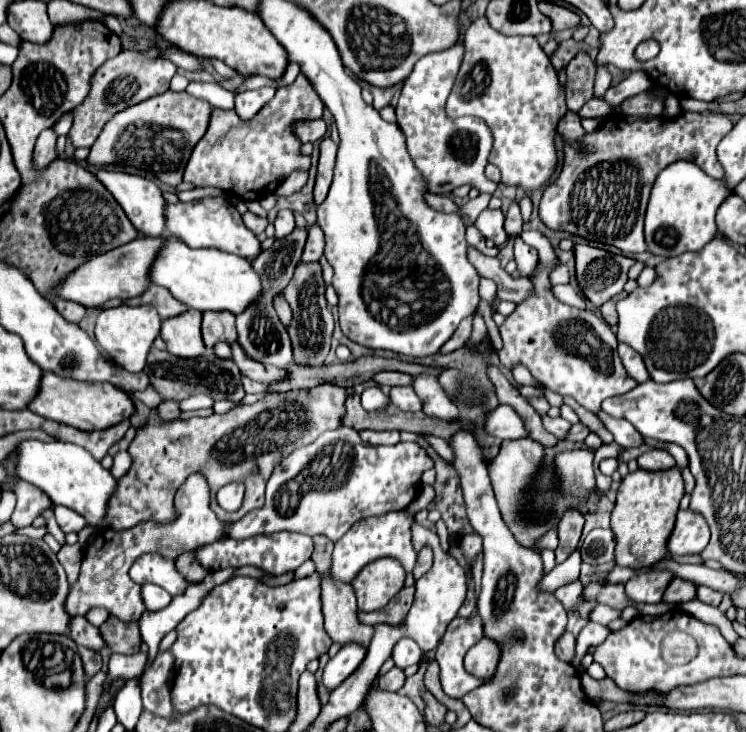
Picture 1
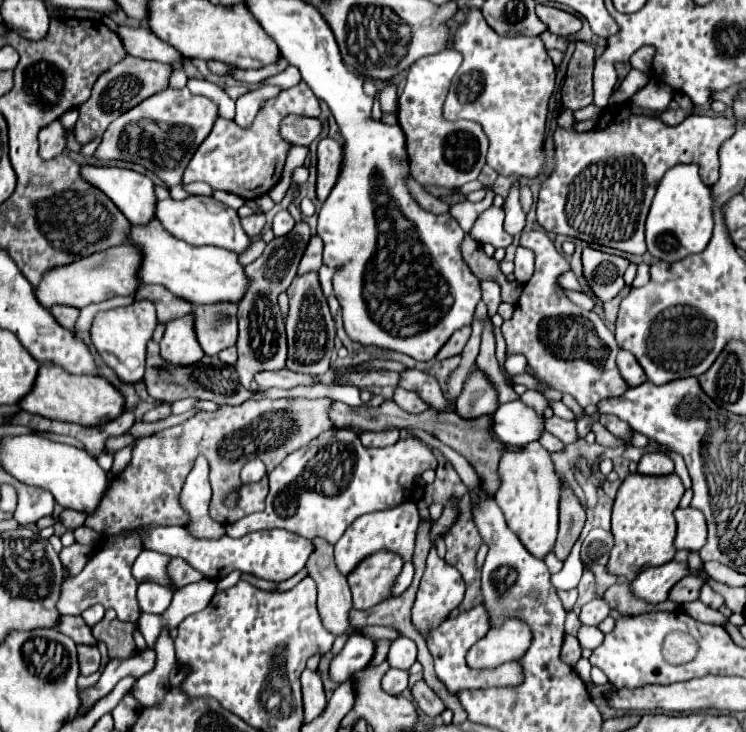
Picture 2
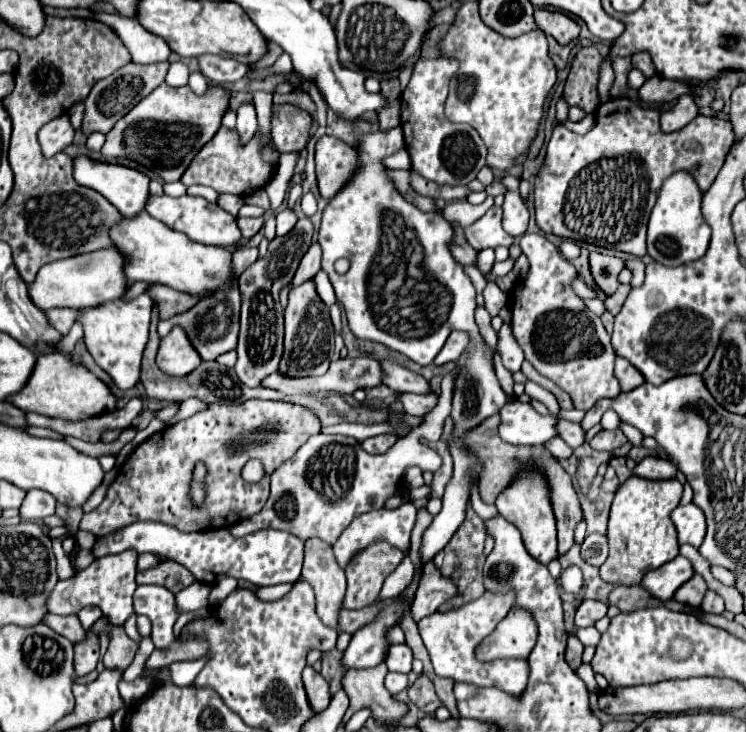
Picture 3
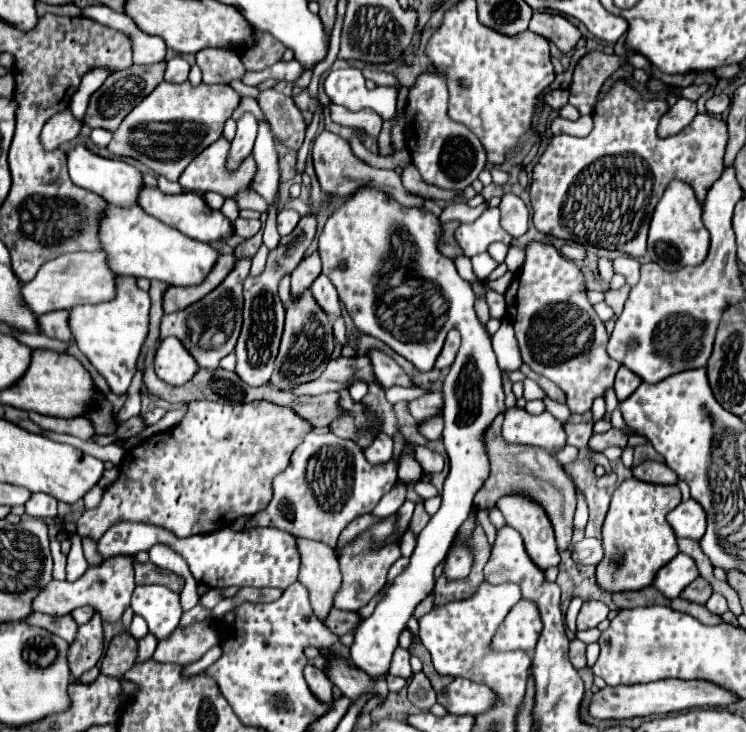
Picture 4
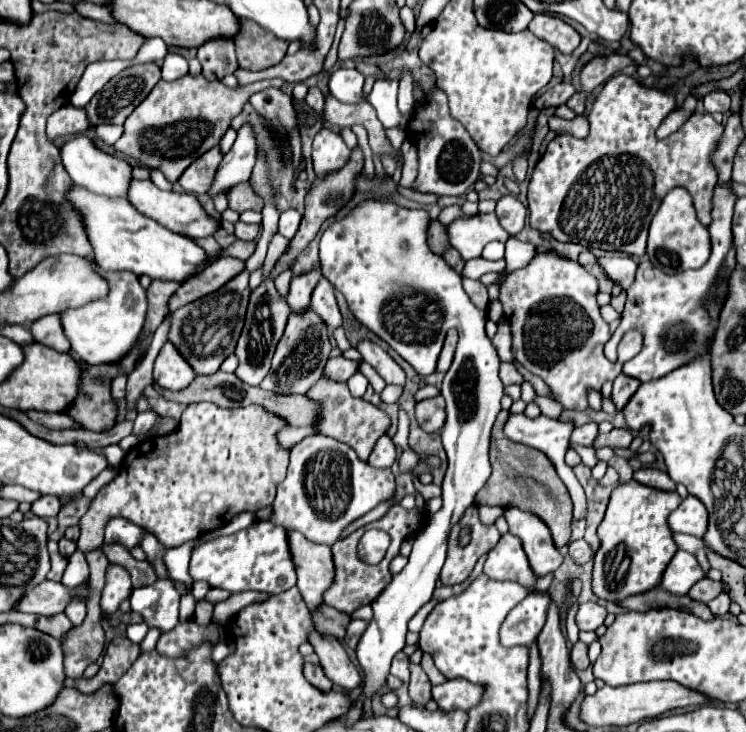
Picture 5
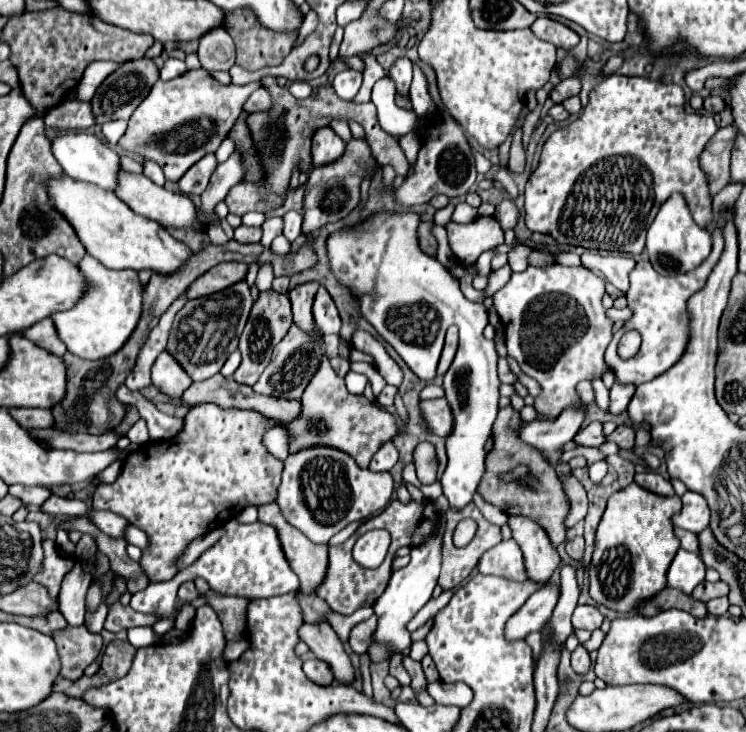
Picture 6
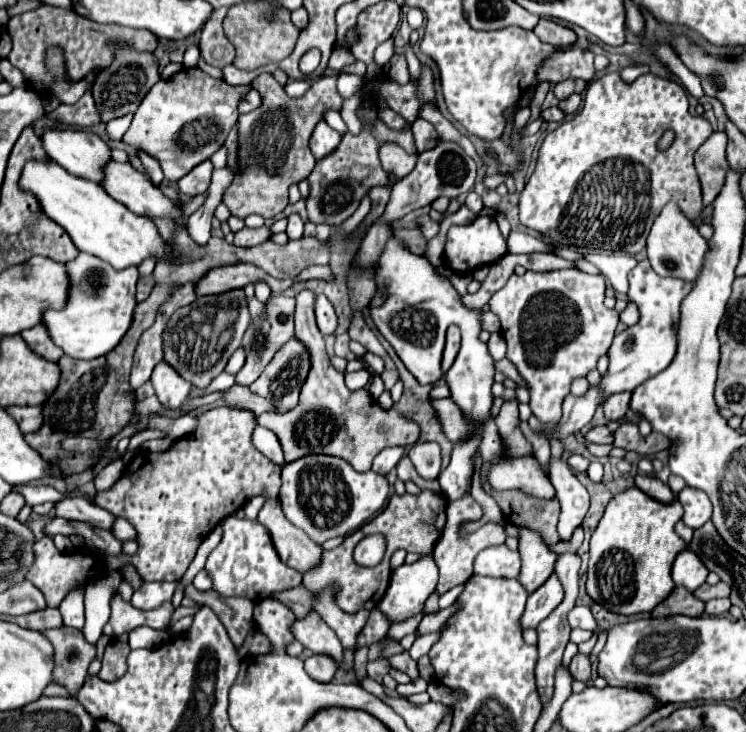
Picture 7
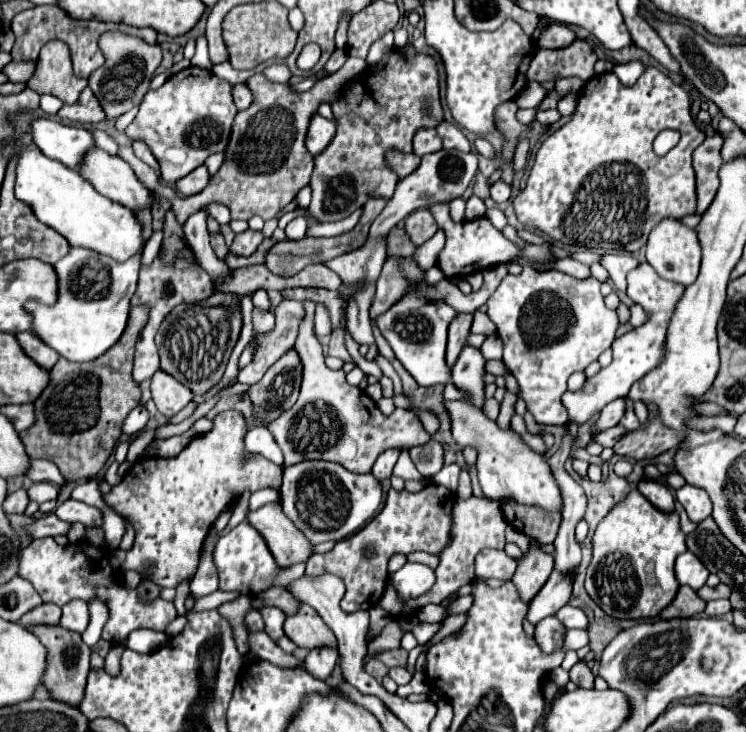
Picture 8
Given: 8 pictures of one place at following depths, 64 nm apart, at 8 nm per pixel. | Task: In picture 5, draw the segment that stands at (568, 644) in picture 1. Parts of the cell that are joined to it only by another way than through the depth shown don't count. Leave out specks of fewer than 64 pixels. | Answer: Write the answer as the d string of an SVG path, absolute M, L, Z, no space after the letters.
M576 642L574 646L572 646L572 650L570 650L570 660L572 660L572 666L576 668L576 670L584 670L584 668L588 668L588 646L584 644L584 642Z

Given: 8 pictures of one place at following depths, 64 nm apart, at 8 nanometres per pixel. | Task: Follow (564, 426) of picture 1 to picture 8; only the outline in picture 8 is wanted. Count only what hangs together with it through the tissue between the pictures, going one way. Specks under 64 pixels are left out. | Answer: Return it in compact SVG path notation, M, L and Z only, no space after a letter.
M614 426L614 428L608 428L608 430L604 430L604 432L598 432L598 434L594 436L594 440L596 440L598 444L602 444L602 446L612 448L612 446L616 444L616 438L624 436L624 432L626 432L626 428L622 428L622 426Z

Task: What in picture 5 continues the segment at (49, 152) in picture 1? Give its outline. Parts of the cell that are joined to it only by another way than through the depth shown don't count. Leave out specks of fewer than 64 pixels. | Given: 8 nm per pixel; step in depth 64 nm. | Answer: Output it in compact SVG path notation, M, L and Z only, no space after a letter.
M72 104L56 110L46 124L46 136L50 142L54 142L60 136L76 136L82 134L88 128L88 118L84 110L74 108Z

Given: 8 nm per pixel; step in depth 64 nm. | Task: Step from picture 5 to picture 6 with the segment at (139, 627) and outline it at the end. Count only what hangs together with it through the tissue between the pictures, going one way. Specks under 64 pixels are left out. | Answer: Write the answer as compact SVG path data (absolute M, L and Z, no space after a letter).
M136 626L136 628L128 630L128 642L136 648L144 648L144 646L160 642L160 638L152 632L150 626Z

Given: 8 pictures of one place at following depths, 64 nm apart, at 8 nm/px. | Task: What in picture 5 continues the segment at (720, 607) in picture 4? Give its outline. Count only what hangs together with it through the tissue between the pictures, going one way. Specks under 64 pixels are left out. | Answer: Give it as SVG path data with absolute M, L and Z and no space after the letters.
M724 592L708 602L708 608L712 610L714 616L724 616L728 612L728 606L730 606L730 598Z

